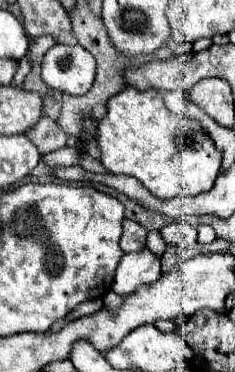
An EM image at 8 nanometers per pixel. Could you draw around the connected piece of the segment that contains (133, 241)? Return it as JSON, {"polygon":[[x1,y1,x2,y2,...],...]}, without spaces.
{"polygon":[[123,220,123,236,119,242,123,252,137,252,145,248,145,238,147,238,147,230,141,224,133,220]]}

